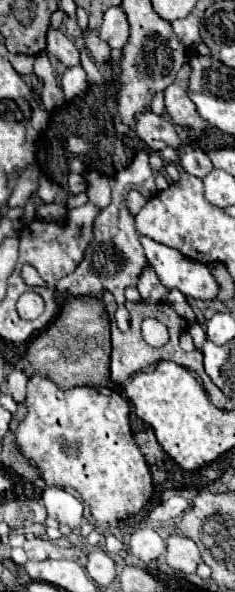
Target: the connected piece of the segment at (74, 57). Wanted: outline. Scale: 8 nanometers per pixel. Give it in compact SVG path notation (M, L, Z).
M50 29L48 31L48 47L46 47L46 53L48 55L54 55L66 67L80 65L80 51L78 51L78 47L74 45L72 39L68 39L58 29Z

